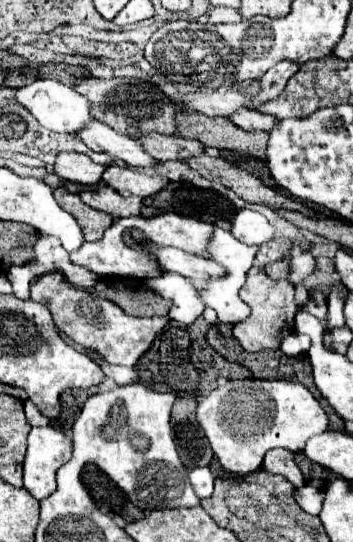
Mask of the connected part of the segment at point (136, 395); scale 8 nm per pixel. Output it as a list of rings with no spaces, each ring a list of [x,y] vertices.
[[[132,383],[132,385],[126,385],[126,387],[116,387],[116,389],[108,391],[108,393],[92,395],[92,397],[84,403],[80,417],[76,419],[76,423],[74,423],[74,427],[72,427],[72,433],[74,433],[74,437],[72,437],[72,441],[74,441],[74,455],[72,455],[72,459],[74,459],[74,465],[88,465],[88,463],[92,463],[92,465],[104,469],[104,473],[108,473],[108,477],[110,477],[112,481],[116,481],[118,487],[120,487],[124,493],[128,493],[130,501],[132,501],[136,507],[140,507],[142,511],[144,511],[144,509],[190,507],[192,503],[186,503],[186,499],[184,499],[184,495],[192,495],[192,493],[186,493],[186,489],[190,487],[188,471],[186,471],[186,467],[182,465],[182,461],[180,461],[180,457],[178,457],[174,439],[172,439],[172,429],[170,429],[170,409],[172,409],[172,403],[174,403],[174,401],[176,401],[176,393],[158,393],[158,391],[148,389],[148,387],[142,385],[142,383]]]

